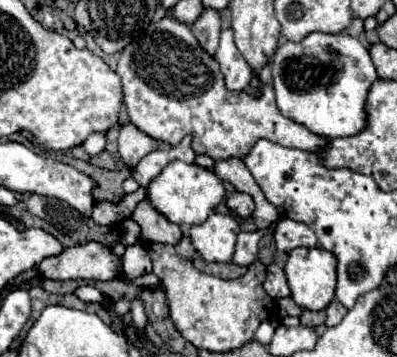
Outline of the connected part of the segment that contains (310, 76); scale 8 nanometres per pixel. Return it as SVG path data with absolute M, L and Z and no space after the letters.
M310 33L300 43L284 41L278 45L274 59L272 59L272 77L274 77L274 91L278 109L294 119L296 123L304 123L316 135L326 139L338 137L352 137L366 129L366 99L372 83L378 79L376 67L372 65L368 49L348 33L326 35L326 33Z

